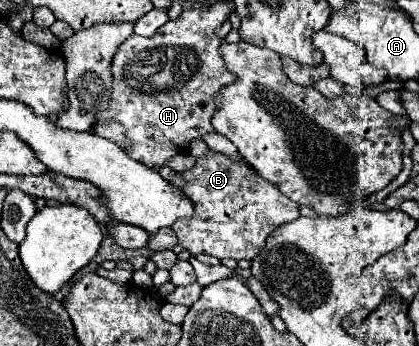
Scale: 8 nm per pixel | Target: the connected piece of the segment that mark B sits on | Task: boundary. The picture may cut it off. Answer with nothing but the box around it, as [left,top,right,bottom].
[171,151,299,261]

